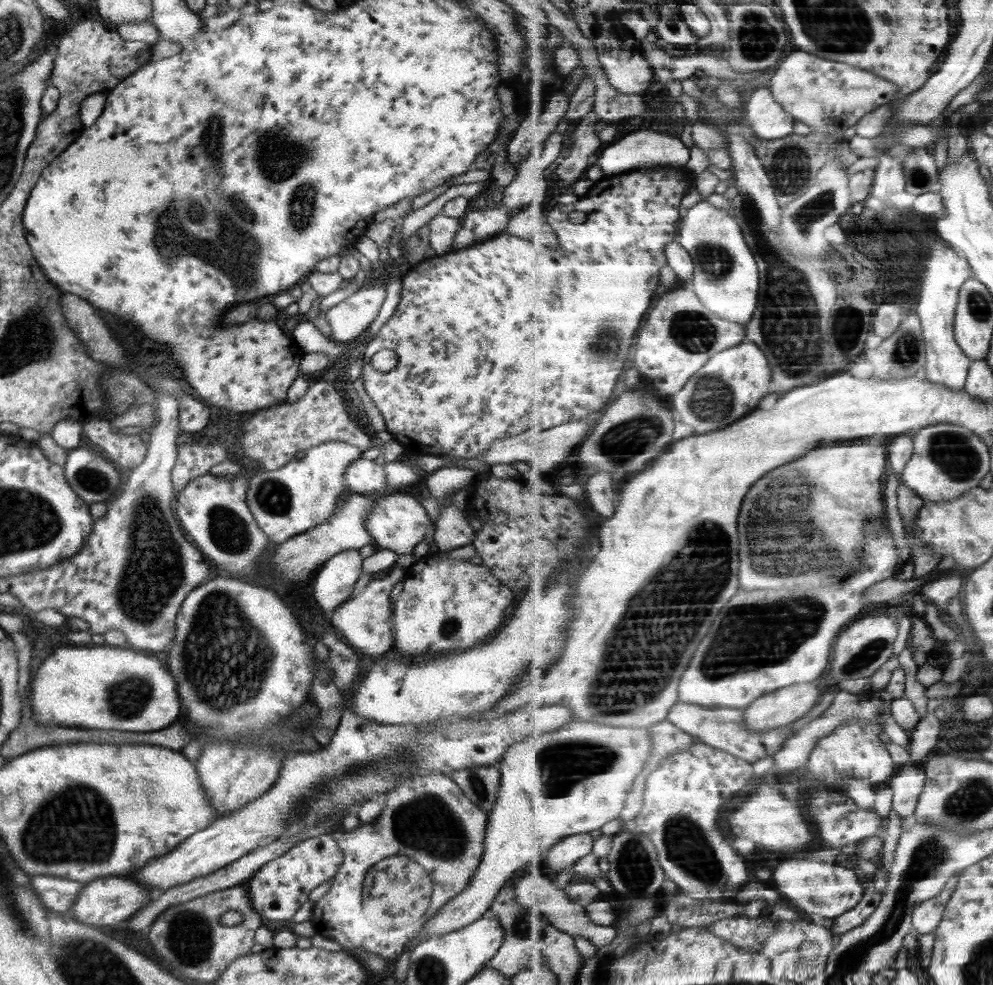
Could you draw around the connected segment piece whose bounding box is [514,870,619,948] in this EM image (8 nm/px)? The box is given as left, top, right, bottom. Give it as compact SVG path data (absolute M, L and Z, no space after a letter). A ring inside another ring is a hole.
M532 870L532 874L526 874L525 871L516 876L514 879L514 892L516 894L514 900L522 908L526 908L528 912L543 912L547 914L551 922L555 923L564 932L574 936L583 936L593 942L598 948L612 944L616 940L616 936L618 936L617 925L602 926L596 924L585 907L578 907L578 904L565 891L560 890L558 886L550 886L550 882L542 878L542 870L540 870L540 878L534 878L534 870Z

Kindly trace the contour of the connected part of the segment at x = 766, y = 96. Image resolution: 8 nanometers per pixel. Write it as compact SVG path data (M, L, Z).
M770 87L754 91L746 102L746 115L747 124L767 140L790 137L794 134L794 122L798 120L778 102Z

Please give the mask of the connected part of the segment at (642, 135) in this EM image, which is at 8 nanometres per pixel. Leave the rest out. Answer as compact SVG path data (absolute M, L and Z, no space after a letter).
M655 130L628 131L623 139L610 143L610 146L598 158L598 164L605 175L618 175L636 168L652 166L656 164L681 167L690 162L691 148L682 142L680 136L664 134Z

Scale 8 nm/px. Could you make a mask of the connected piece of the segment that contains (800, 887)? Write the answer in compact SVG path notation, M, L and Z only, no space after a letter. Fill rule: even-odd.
M814 858L788 860L780 864L773 874L776 876L771 878L774 886L807 916L816 913L825 918L842 917L855 909L867 893L860 882L858 872L838 862L822 862Z

